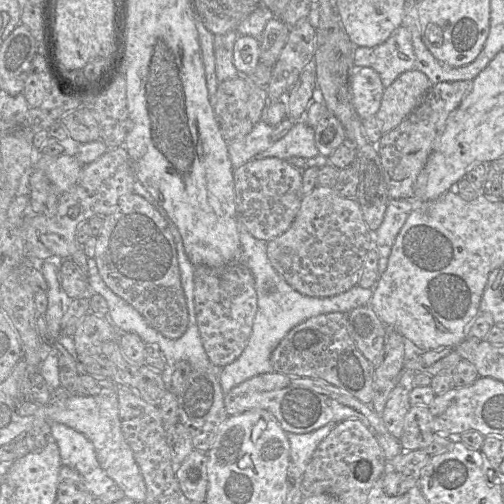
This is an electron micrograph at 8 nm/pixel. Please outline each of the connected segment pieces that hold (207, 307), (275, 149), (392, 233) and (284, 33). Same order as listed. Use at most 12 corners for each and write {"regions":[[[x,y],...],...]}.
{"regions":[[[242,259],[195,267],[194,305],[212,364],[233,362],[257,312]],[[299,120],[254,159],[314,158],[314,128]],[[390,199],[376,230],[379,276],[415,200]],[[272,16],[260,42],[260,62],[273,67],[290,27]]]}

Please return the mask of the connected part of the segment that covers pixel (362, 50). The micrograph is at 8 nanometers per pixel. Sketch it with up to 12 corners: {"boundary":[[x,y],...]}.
{"boundary":[[401,25],[378,46],[354,47],[355,68],[373,68],[383,87],[415,69]]}

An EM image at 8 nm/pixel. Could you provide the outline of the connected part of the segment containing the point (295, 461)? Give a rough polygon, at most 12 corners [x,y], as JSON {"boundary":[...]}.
{"boundary":[[337,423],[305,434],[288,433],[292,479],[302,479],[321,441]]}

